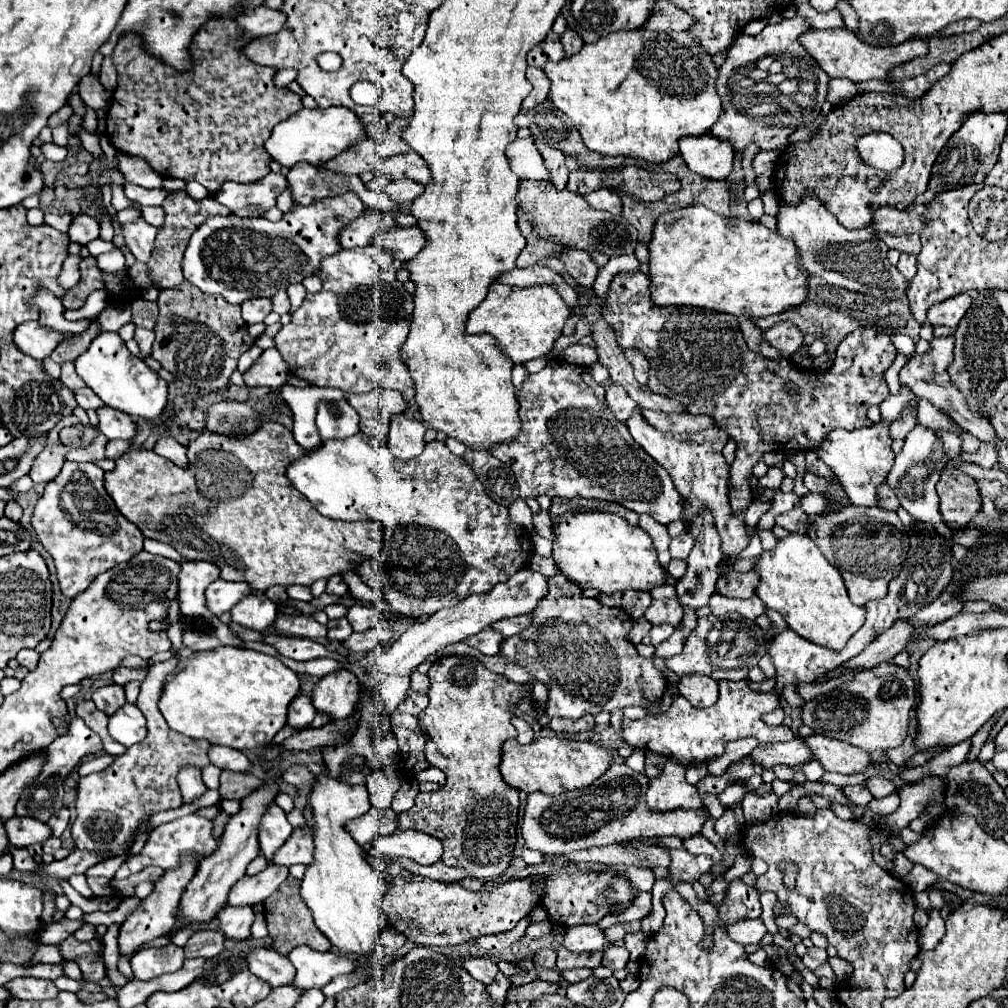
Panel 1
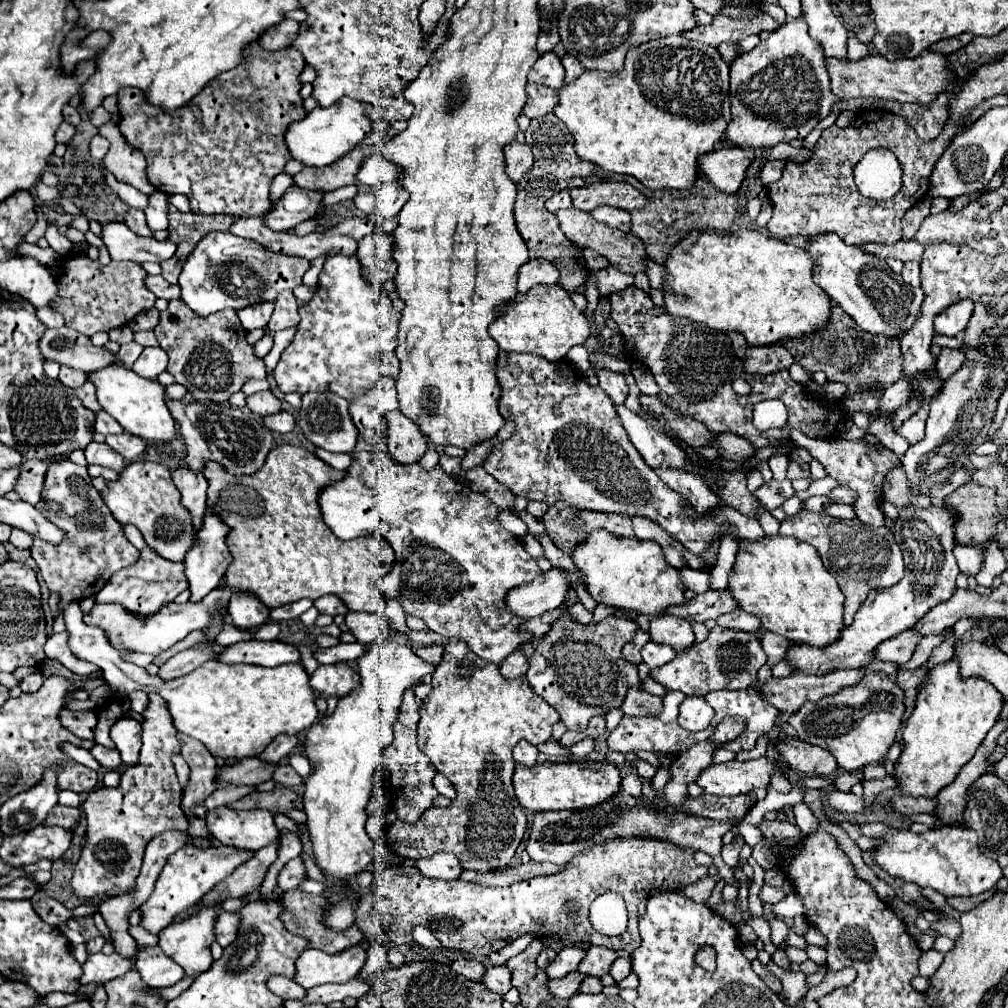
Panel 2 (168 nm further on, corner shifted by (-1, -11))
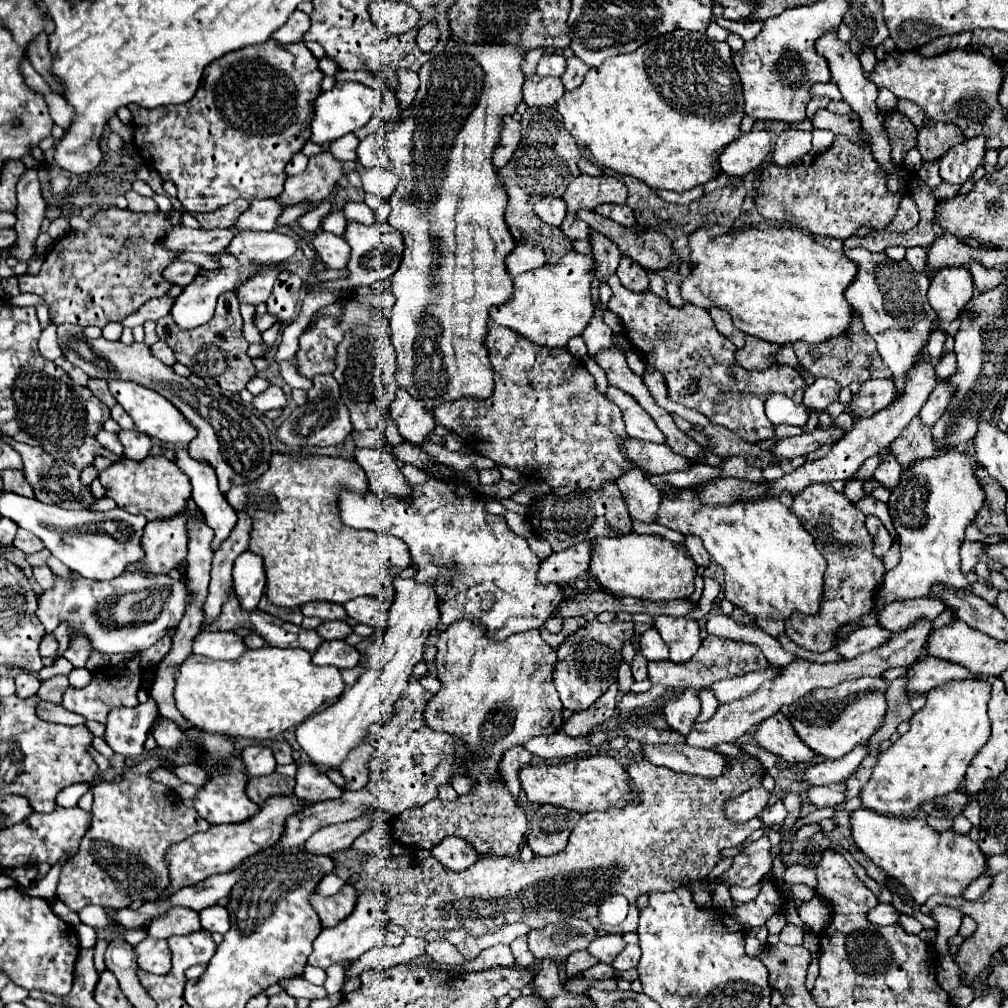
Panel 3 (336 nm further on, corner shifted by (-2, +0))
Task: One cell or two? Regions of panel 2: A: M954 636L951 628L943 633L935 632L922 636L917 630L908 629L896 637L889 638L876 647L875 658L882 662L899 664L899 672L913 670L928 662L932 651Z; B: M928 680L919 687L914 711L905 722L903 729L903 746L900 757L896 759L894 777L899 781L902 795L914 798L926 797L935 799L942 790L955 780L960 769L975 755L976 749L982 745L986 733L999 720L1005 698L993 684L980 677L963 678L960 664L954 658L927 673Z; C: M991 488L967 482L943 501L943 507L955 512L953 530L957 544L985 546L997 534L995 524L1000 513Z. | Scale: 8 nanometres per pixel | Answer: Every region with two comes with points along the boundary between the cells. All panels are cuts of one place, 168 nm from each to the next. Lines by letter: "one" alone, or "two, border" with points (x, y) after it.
A: two, border (925, 636), (915, 646), (911, 657), (904, 663), (899, 664)
B: one
C: one

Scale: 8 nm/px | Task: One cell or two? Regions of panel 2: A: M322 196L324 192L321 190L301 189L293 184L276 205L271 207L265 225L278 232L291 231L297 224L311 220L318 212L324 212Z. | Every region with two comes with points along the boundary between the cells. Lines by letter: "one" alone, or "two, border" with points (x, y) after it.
A: one

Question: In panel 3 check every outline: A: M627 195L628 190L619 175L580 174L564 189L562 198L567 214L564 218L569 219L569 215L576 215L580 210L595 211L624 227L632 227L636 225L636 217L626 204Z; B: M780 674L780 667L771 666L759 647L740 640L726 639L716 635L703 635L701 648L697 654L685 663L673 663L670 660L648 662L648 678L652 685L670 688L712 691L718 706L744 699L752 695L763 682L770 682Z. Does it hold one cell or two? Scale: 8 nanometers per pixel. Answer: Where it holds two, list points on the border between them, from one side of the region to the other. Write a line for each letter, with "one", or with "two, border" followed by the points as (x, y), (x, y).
A: two, border (625, 204), (602, 203), (594, 210)
B: two, border (772, 667), (716, 680), (704, 689)

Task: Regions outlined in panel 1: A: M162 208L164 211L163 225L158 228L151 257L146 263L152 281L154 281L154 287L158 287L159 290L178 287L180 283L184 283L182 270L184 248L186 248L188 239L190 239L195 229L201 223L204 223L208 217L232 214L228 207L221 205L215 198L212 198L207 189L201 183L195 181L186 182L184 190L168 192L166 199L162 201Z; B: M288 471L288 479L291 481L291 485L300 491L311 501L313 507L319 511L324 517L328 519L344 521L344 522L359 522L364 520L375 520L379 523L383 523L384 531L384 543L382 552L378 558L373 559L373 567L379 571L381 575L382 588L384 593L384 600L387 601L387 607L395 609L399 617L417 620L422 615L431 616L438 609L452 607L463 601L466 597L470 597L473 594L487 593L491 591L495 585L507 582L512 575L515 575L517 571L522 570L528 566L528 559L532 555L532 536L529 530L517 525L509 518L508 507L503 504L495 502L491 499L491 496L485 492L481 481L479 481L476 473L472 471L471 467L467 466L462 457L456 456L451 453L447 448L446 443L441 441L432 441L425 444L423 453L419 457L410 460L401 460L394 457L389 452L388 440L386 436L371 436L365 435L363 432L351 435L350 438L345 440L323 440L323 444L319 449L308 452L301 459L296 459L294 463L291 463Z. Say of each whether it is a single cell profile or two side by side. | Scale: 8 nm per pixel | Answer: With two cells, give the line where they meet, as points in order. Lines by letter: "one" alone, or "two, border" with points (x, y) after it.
A: two, border (183, 192), (186, 192), (196, 200), (209, 195)
B: one

